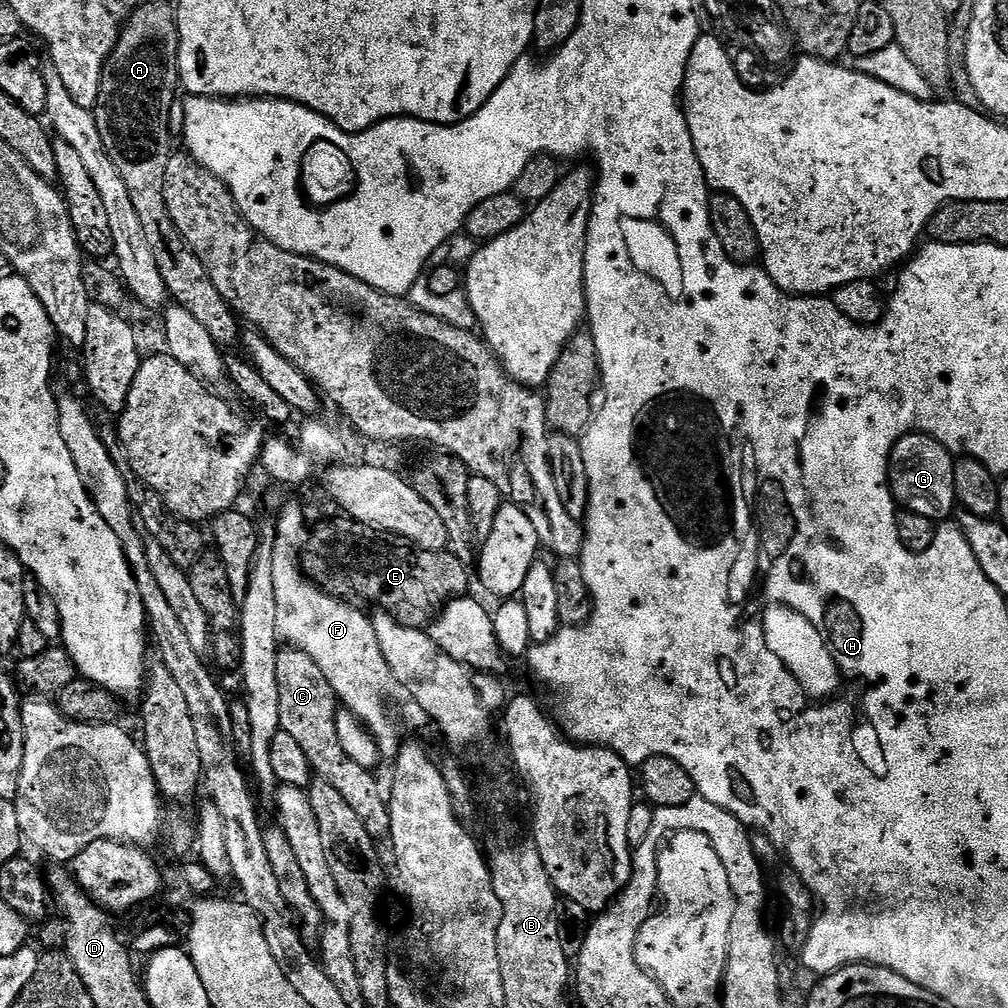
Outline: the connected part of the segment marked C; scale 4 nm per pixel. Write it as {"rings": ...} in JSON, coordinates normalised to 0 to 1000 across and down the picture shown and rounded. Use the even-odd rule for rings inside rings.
{"rings":[[[279,642],[276,649],[276,693],[280,704],[278,725],[288,728],[288,732],[292,732],[296,740],[300,740],[309,765],[325,774],[327,780],[331,780],[339,788],[339,792],[347,796],[351,808],[361,813],[367,828],[371,831],[384,830],[389,824],[389,816],[382,783],[380,786],[376,776],[369,771],[370,767],[355,760],[355,756],[351,756],[351,752],[347,752],[347,748],[343,748],[343,744],[339,742],[333,719],[333,686],[327,681],[327,677],[323,677],[323,669],[315,665],[315,657],[312,657],[312,653],[308,653],[308,649],[298,643]]]}

